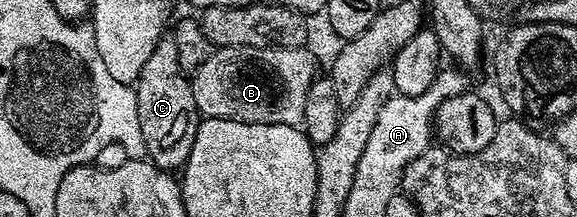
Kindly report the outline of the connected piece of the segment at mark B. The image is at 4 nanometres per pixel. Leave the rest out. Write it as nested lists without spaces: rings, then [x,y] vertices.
[[[309,47],[301,48],[219,48],[200,66],[190,77],[190,89],[192,98],[196,98],[196,106],[203,117],[224,118],[232,122],[248,122],[249,124],[293,124],[301,125],[304,114],[304,98],[308,98],[308,90],[312,82],[319,75],[318,64],[314,61],[314,56],[309,52]]]

